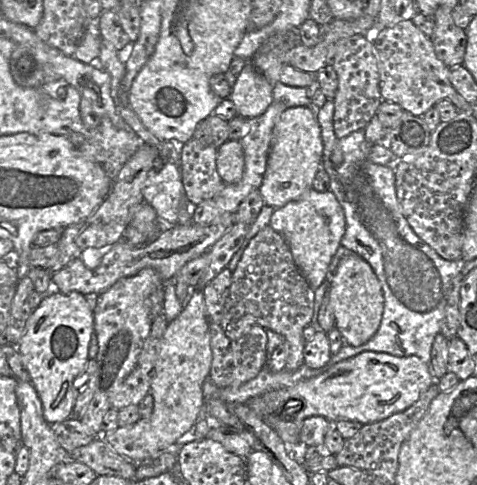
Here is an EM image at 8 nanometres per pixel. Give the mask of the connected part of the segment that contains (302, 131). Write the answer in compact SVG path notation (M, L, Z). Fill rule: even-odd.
M307 107L287 108L280 115L273 127L266 170L261 186L258 189L264 201L264 205L270 206L273 209L283 207L288 202L296 200L304 192L311 189L315 175L321 169L322 154L323 142L321 138L321 128L316 114Z

